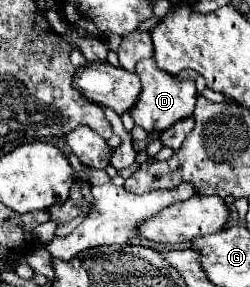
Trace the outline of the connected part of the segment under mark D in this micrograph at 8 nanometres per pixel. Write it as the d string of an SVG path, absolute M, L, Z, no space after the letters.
M153 59L139 61L137 67L135 67L135 73L139 75L141 85L143 85L139 101L135 103L135 107L131 111L131 117L135 119L135 125L143 127L147 133L149 131L165 131L173 123L191 117L195 101L197 101L197 91L195 91L193 81L177 81L167 71L161 71Z

